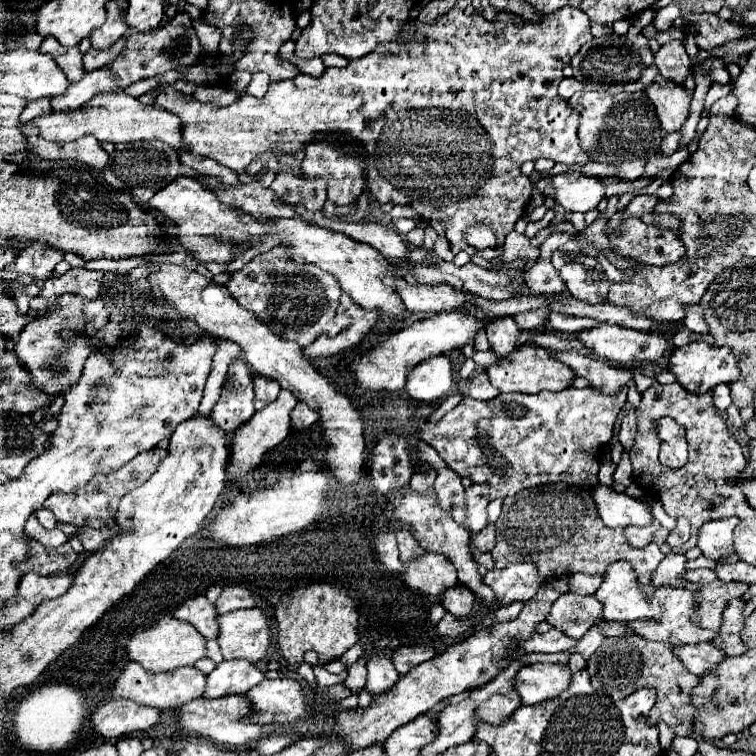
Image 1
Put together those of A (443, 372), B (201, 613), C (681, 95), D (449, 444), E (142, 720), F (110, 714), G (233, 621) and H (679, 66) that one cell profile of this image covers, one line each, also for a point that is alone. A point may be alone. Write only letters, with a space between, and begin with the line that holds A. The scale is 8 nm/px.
A
B
C
D
E F
G
H

